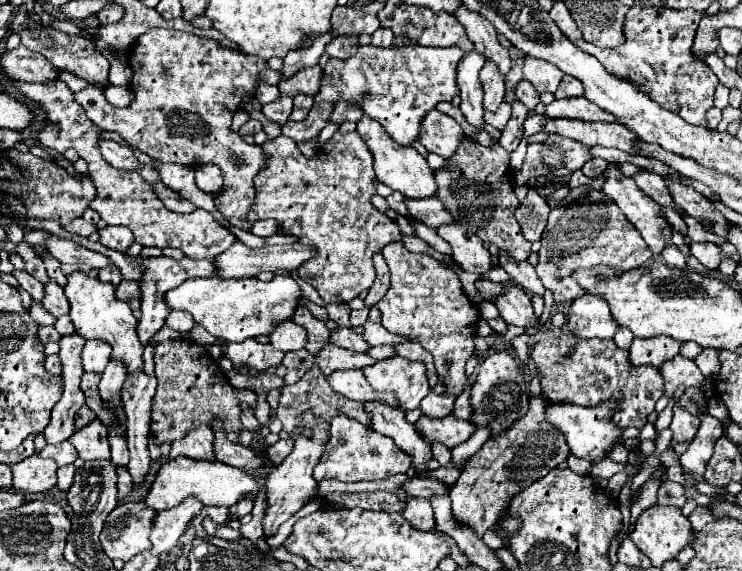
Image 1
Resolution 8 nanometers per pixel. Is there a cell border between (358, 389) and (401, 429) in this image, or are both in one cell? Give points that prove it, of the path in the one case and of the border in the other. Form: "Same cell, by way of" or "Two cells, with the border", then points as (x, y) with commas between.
Two cells, with the border (362, 402), (365, 400), (378, 400), (398, 407)

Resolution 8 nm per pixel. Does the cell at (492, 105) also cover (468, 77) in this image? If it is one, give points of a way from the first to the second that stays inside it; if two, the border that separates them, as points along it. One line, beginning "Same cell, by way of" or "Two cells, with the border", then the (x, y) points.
Two cells, with the border (485, 60), (485, 65), (484, 67), (482, 67), (482, 70), (479, 74), (479, 78), (482, 82), (484, 90), (483, 106), (485, 110)

